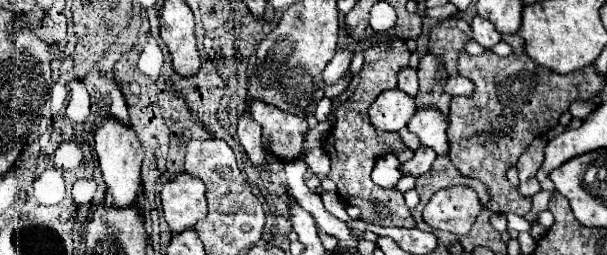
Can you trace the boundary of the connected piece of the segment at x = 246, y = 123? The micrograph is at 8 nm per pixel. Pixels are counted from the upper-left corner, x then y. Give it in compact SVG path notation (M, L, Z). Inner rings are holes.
M242 110L238 116L238 140L244 146L248 158L254 166L262 166L266 162L264 150L262 150L262 128L260 124L250 116L248 110Z

